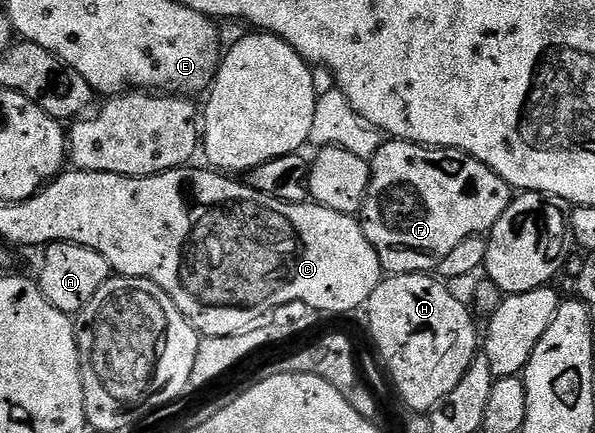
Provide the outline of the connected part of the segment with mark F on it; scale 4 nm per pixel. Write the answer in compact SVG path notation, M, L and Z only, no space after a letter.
M389 138L370 160L372 172L366 189L364 205L358 212L370 245L378 253L381 268L388 275L432 273L439 268L442 257L451 253L462 241L483 236L506 213L514 198L514 189L494 169L482 165L474 157L455 147L423 147L420 143L406 143L403 139Z

